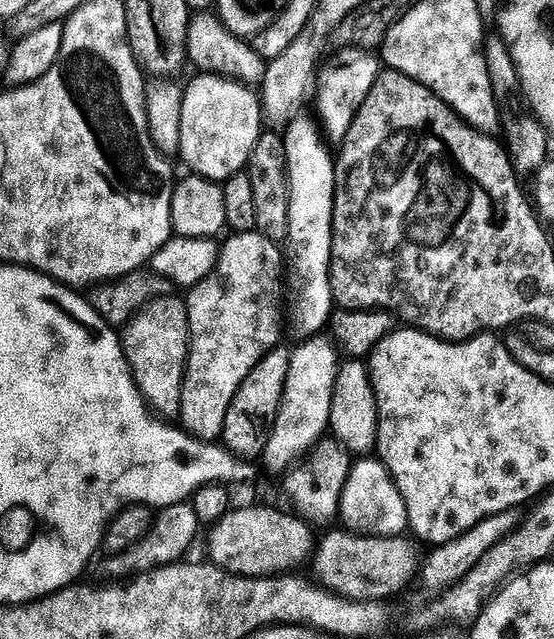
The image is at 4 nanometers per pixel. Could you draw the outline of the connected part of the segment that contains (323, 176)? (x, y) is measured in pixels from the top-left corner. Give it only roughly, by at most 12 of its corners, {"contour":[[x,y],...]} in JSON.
{"contour":[[311,118],[284,130],[298,330],[329,327],[335,159]]}

